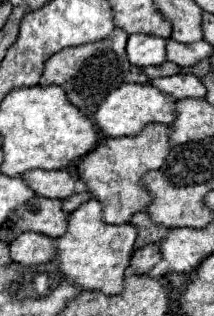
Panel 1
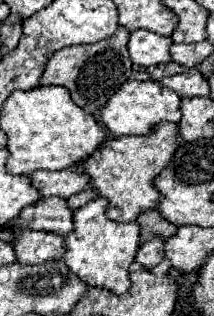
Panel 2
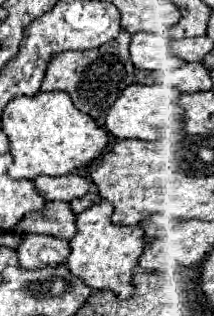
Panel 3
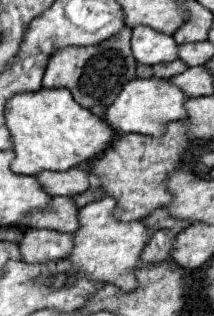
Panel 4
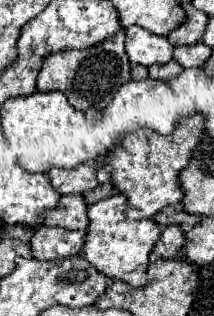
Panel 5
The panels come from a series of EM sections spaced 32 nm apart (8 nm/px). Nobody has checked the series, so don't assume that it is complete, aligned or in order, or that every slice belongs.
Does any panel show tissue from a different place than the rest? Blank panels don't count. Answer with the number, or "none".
none

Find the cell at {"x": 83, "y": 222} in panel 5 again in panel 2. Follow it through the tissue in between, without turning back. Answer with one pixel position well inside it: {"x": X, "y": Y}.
{"x": 52, "y": 215}

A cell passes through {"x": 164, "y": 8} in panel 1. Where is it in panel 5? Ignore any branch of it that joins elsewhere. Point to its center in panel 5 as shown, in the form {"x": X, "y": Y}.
{"x": 191, "y": 33}

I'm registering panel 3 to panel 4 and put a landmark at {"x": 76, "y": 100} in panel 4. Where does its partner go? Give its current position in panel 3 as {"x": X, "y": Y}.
{"x": 76, "y": 105}

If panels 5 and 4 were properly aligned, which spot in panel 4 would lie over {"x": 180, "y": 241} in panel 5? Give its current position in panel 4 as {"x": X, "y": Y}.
{"x": 173, "y": 243}

